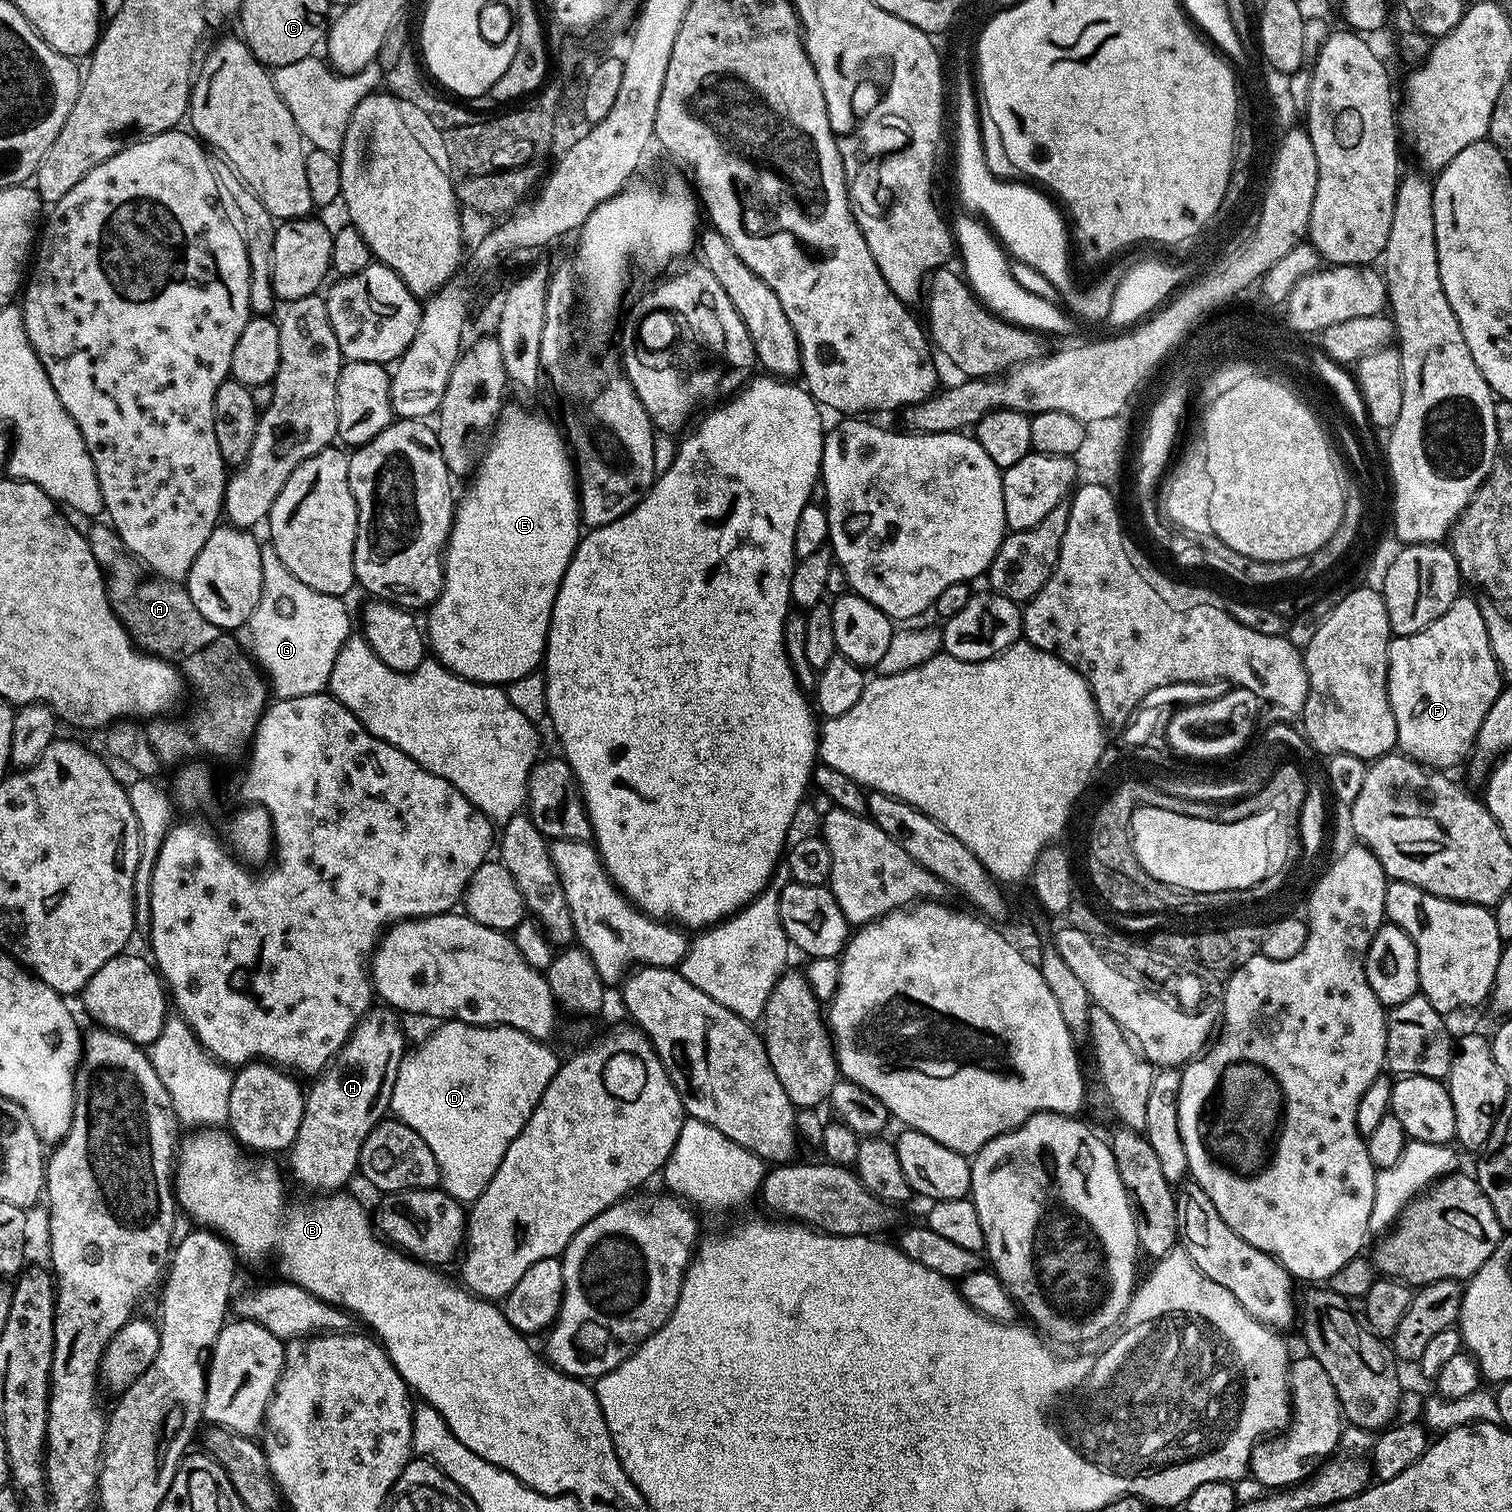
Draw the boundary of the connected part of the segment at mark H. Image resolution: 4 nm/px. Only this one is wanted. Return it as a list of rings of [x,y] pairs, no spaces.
[[[373,1006],[358,1022],[352,1031],[352,1037],[338,1050],[328,1067],[311,1081],[312,1089],[307,1089],[304,1097],[302,1126],[294,1138],[288,1160],[292,1163],[292,1176],[312,1194],[331,1194],[345,1187],[344,1183],[357,1175],[362,1154],[362,1142],[374,1130],[374,1126],[389,1115],[392,1107],[392,1091],[400,1061],[406,1055],[404,1048],[404,1028],[400,1025],[401,1017],[387,1006]]]

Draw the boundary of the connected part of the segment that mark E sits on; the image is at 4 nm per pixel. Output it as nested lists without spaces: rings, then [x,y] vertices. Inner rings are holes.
[[[511,406],[505,407],[500,413],[495,428],[490,433],[490,443],[481,455],[476,471],[467,481],[468,489],[464,497],[459,497],[454,508],[452,529],[448,535],[448,547],[444,549],[444,586],[440,589],[440,596],[436,603],[427,609],[428,628],[426,624],[426,640],[430,645],[430,652],[435,659],[446,665],[454,674],[463,680],[473,680],[479,684],[495,682],[500,686],[507,686],[518,678],[530,674],[543,661],[544,646],[548,643],[548,623],[552,617],[554,598],[560,589],[562,578],[568,569],[568,563],[576,552],[582,535],[580,519],[580,493],[576,482],[576,470],[569,453],[566,451],[566,440],[561,429],[556,428],[548,420],[539,420],[536,416],[527,416]]]

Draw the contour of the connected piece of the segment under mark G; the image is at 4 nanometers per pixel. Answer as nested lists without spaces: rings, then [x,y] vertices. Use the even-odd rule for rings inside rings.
[[[270,542],[261,543],[260,553],[262,594],[246,625],[246,632],[252,635],[251,655],[262,669],[276,700],[324,692],[330,682],[330,670],[334,670],[334,658],[338,658],[338,650],[353,631],[345,601],[338,596],[318,594],[318,590],[310,590],[306,582],[298,582],[298,578],[282,566],[282,558],[278,558],[278,550],[274,550]]]

